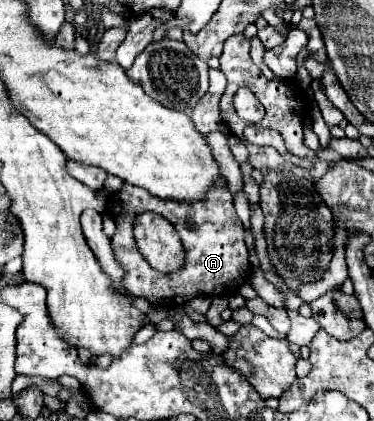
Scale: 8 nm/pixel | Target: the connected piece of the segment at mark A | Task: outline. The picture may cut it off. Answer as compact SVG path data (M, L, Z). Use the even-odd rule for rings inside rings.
M219 175L219 183L223 187L215 187L203 203L175 203L169 199L155 199L147 191L133 187L129 183L123 183L123 187L109 197L109 213L117 223L117 231L111 237L111 245L115 251L115 257L119 265L125 269L123 285L125 289L135 297L145 297L151 305L163 305L171 301L173 305L183 305L193 297L199 295L211 295L211 297L231 297L239 291L239 287L249 277L249 253L243 241L243 227L237 219L235 207L233 207L233 195L227 189L227 179ZM119 203L139 203L139 211L155 211L163 217L167 217L177 233L183 239L183 247L187 251L187 267L173 275L159 273L147 265L147 261L139 255L135 237L133 237L133 213L123 213Z

